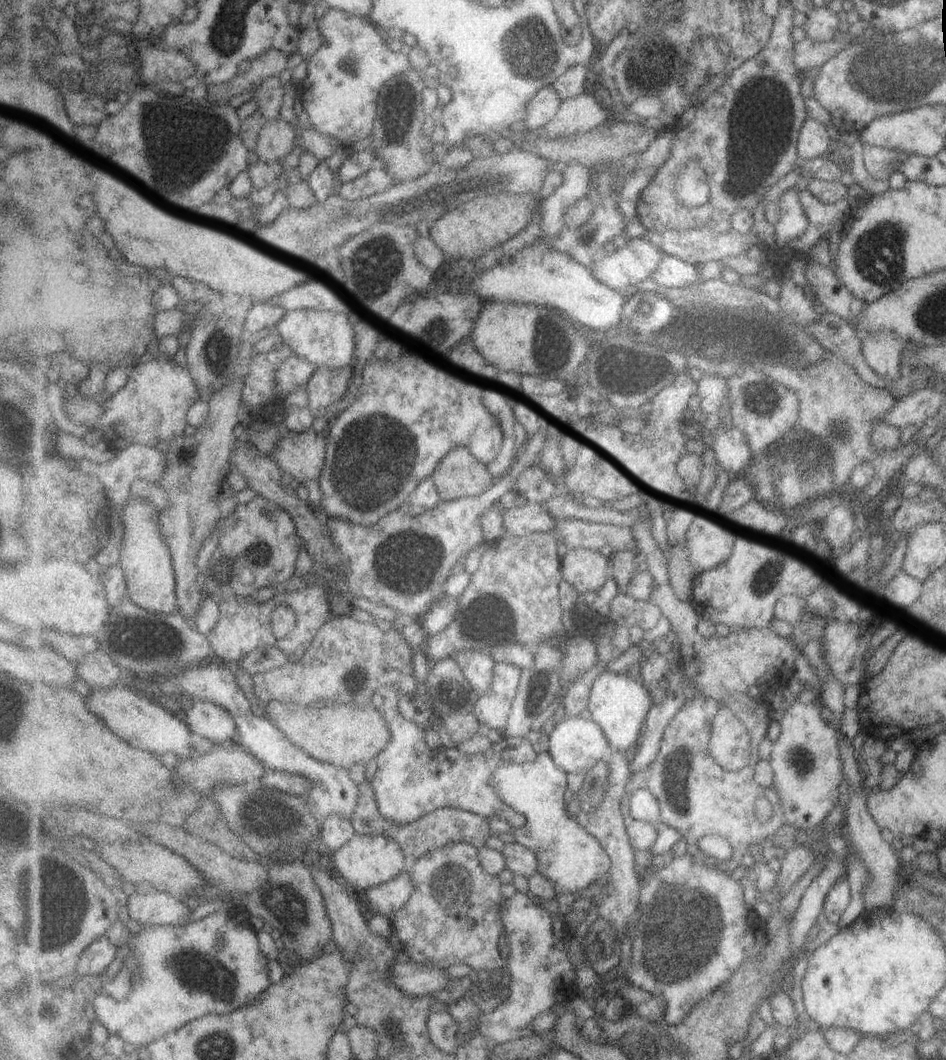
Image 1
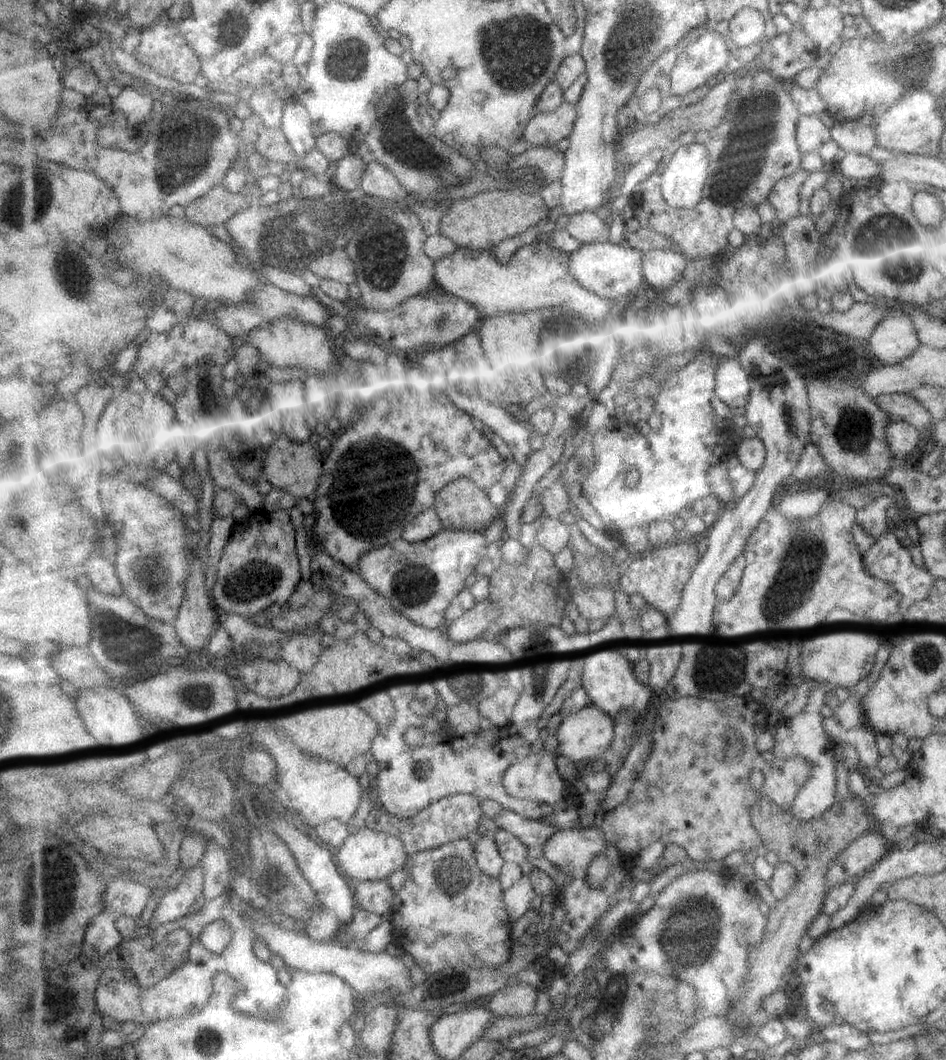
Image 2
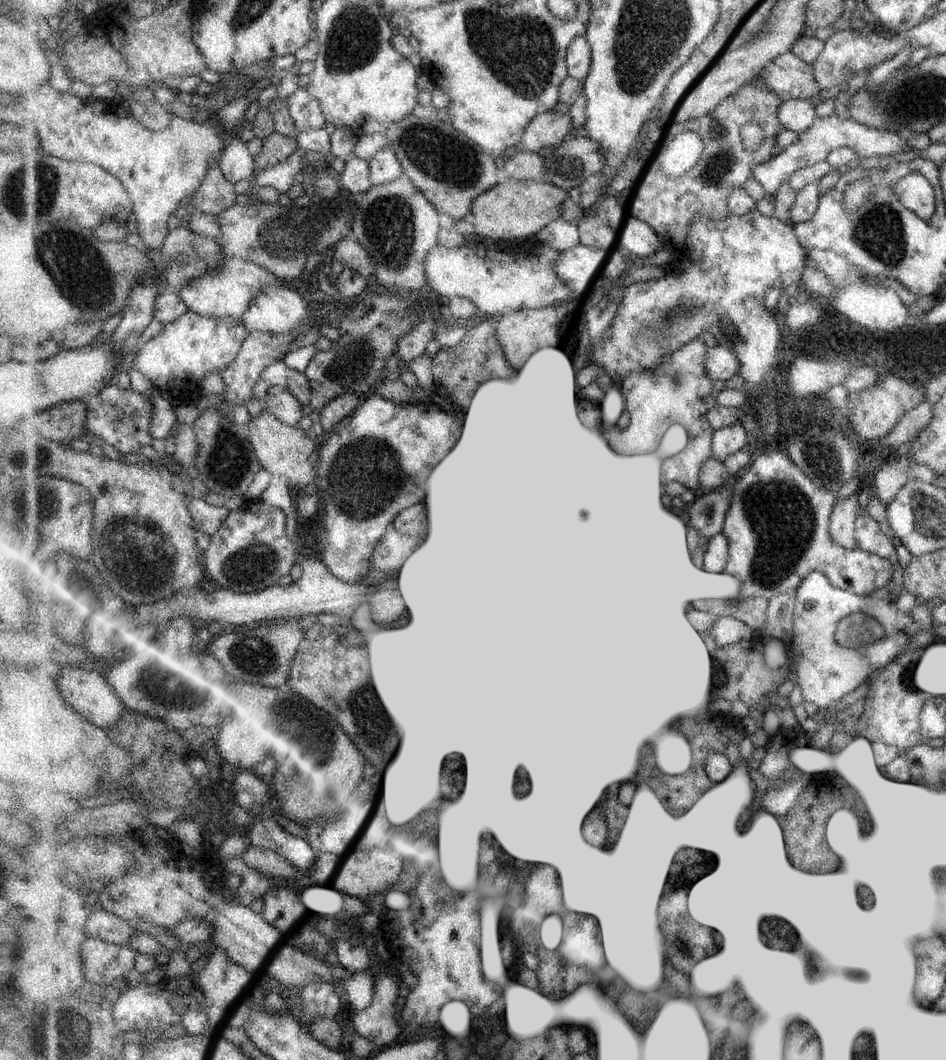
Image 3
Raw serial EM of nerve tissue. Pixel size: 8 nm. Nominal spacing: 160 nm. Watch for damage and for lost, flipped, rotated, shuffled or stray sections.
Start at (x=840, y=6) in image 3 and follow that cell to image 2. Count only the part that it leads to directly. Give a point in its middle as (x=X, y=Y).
(x=825, y=26)

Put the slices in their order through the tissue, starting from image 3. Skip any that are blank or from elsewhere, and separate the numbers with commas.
3, 2, 1

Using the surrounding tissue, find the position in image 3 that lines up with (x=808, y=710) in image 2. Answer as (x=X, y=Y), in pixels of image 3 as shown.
(x=795, y=721)

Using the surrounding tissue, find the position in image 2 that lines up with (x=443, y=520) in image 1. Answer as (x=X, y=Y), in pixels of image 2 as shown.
(x=445, y=542)

